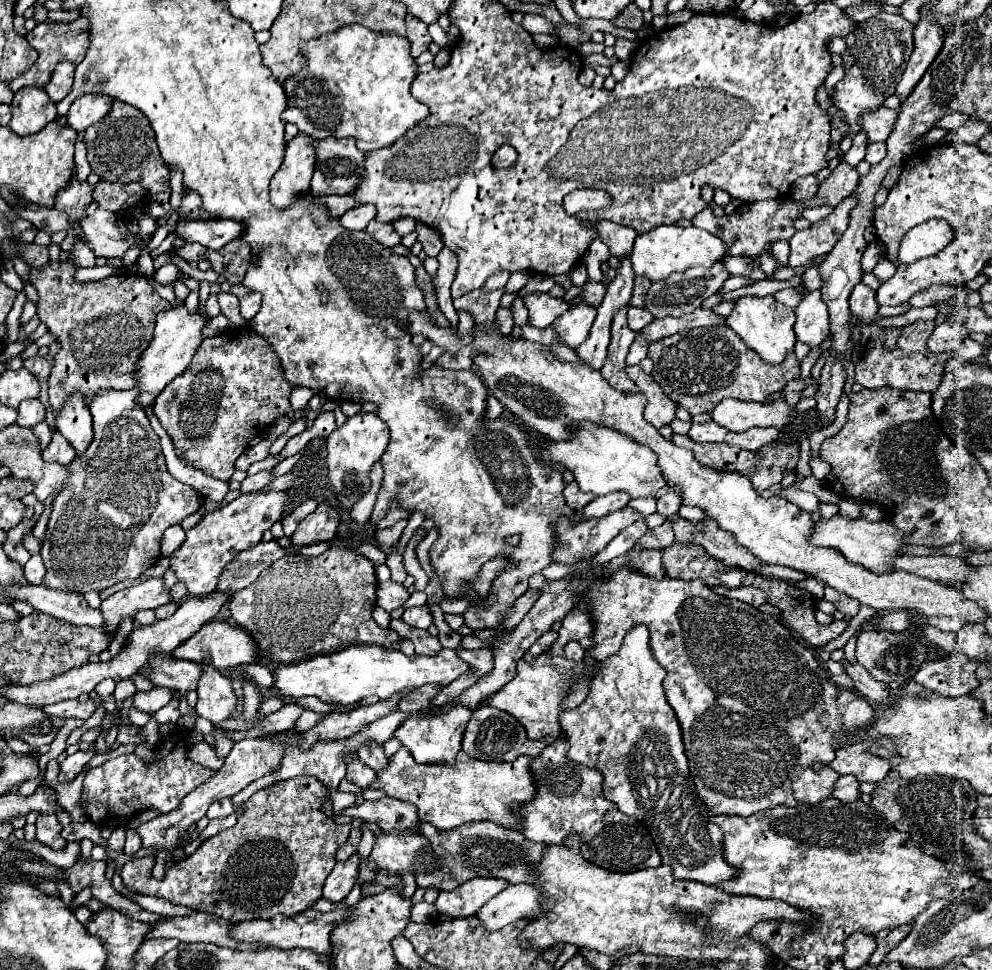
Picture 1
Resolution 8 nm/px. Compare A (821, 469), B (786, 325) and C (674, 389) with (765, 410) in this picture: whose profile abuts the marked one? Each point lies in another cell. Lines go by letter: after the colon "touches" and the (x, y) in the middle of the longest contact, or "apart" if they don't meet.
A: apart
B: apart
C: touches (737, 399)

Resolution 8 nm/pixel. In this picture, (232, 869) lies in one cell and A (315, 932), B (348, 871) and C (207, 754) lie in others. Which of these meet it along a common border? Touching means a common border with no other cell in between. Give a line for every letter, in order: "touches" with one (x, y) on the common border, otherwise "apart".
A: touches (271, 917)
B: touches (326, 877)
C: apart

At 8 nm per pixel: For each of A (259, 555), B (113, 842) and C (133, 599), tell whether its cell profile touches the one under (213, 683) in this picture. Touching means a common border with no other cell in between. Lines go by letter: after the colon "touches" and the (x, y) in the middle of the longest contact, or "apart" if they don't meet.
A: apart
B: apart
C: apart

